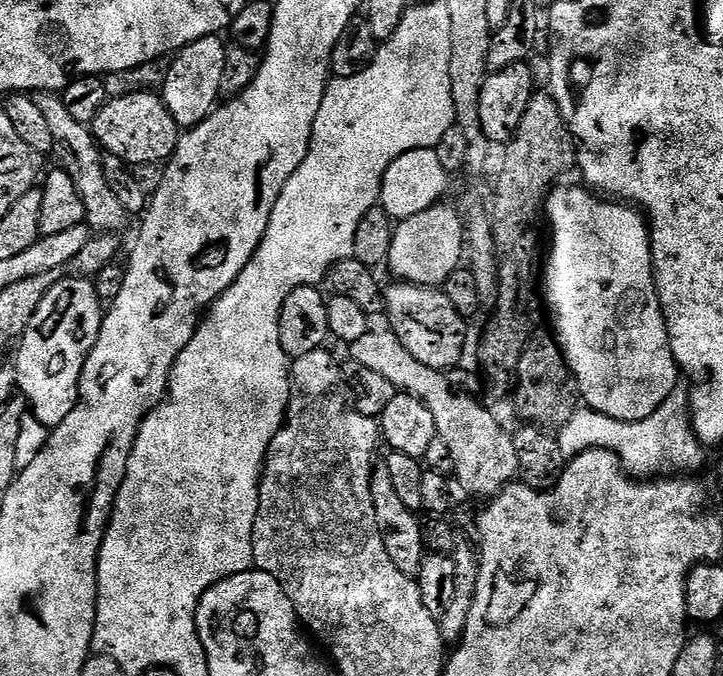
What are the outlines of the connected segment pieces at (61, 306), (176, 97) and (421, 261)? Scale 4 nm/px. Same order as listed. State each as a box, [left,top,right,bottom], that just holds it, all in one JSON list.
[[14,279,102,428],[162,35,226,130],[386,203,464,286]]

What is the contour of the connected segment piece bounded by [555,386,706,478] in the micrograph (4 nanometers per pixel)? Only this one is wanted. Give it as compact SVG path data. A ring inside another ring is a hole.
M676 387L670 394L670 398L666 398L666 402L662 402L662 406L654 410L654 414L634 422L615 420L587 406L577 407L570 422L566 422L555 433L556 445L561 457L571 458L582 452L588 452L591 448L601 448L612 452L620 460L624 471L633 478L660 478L665 474L696 474L704 464L706 448L692 431L692 406L688 402L688 394L687 387Z

